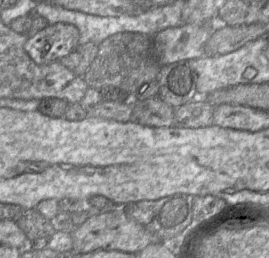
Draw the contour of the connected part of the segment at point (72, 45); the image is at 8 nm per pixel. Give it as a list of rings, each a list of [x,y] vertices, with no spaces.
[[[67,23],[48,25],[24,45],[24,50],[37,65],[60,61],[79,45],[80,33],[77,27]]]

